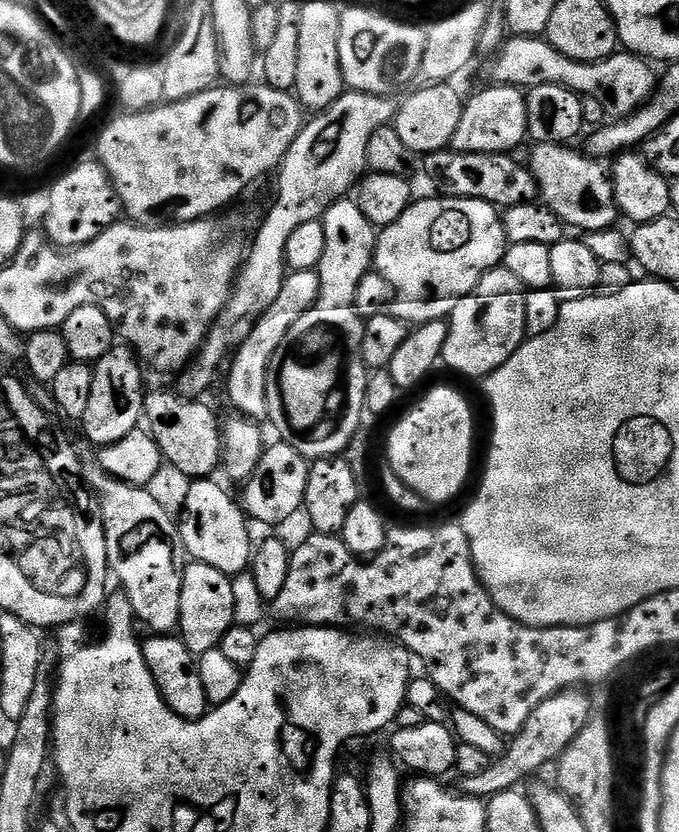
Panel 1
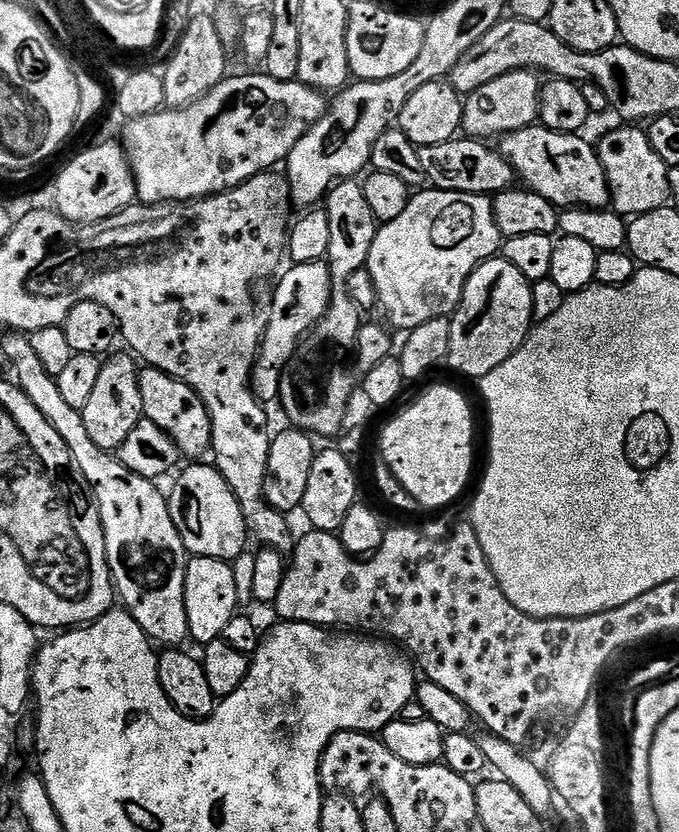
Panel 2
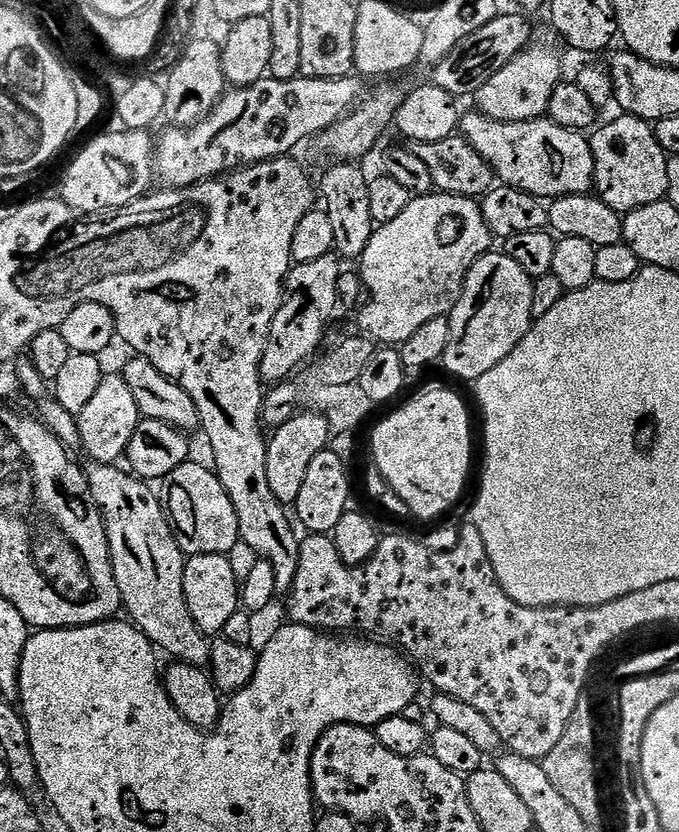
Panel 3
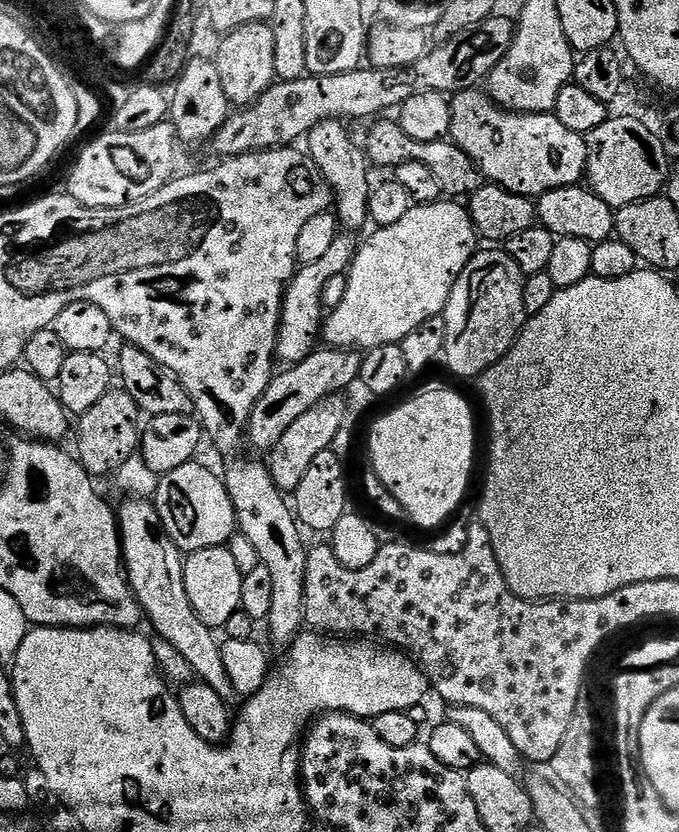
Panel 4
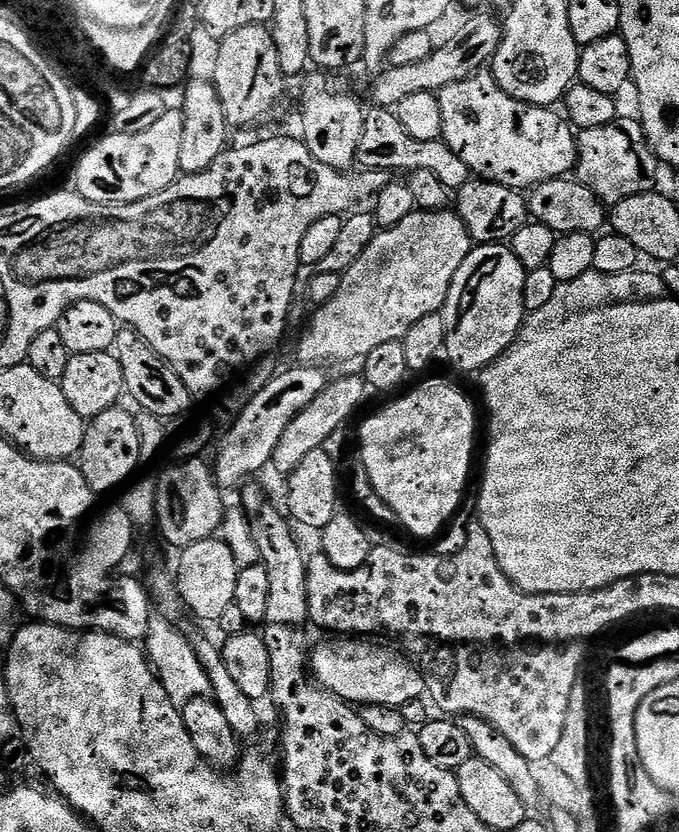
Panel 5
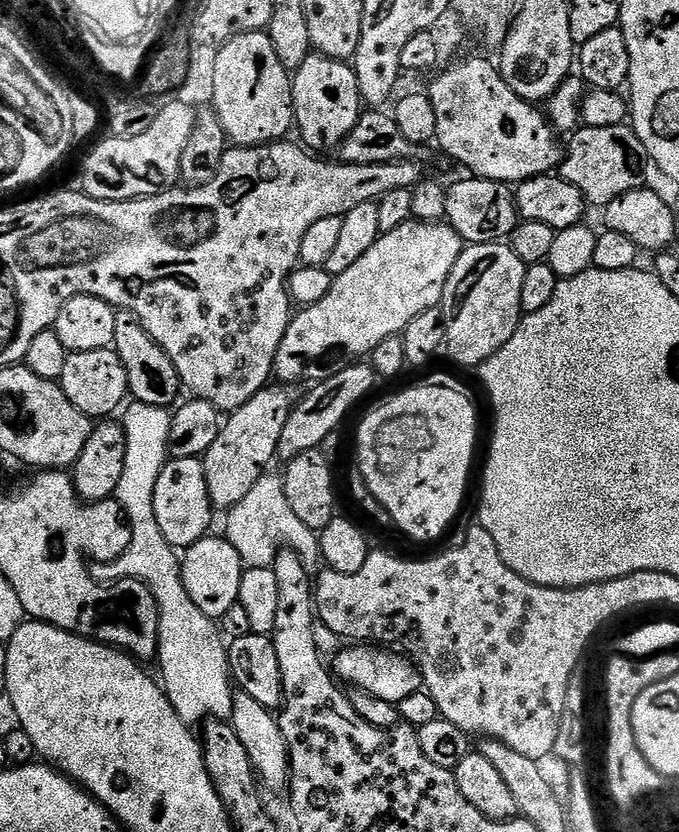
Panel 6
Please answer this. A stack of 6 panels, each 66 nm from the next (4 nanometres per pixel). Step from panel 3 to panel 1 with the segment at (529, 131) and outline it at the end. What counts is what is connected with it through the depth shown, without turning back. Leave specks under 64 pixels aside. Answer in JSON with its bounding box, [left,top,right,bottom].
[530,143,617,233]

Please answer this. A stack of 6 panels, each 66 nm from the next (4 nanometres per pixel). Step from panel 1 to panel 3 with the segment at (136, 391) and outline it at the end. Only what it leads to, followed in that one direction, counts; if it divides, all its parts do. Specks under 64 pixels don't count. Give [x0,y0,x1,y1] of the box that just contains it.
[76,375,142,464]

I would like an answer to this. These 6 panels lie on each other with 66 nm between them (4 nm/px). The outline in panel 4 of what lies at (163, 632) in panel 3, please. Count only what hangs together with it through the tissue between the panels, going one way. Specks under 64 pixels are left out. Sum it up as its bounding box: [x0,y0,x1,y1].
[118,498,237,702]

